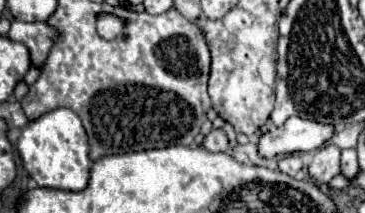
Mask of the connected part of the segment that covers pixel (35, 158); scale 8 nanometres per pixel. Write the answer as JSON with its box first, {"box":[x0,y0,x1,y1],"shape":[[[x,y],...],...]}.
{"box":[17,108,89,192],"shape":[[[57,108],[29,122],[19,134],[17,152],[21,156],[23,168],[39,186],[75,192],[83,190],[89,182],[89,142],[79,116],[69,108]]]}

